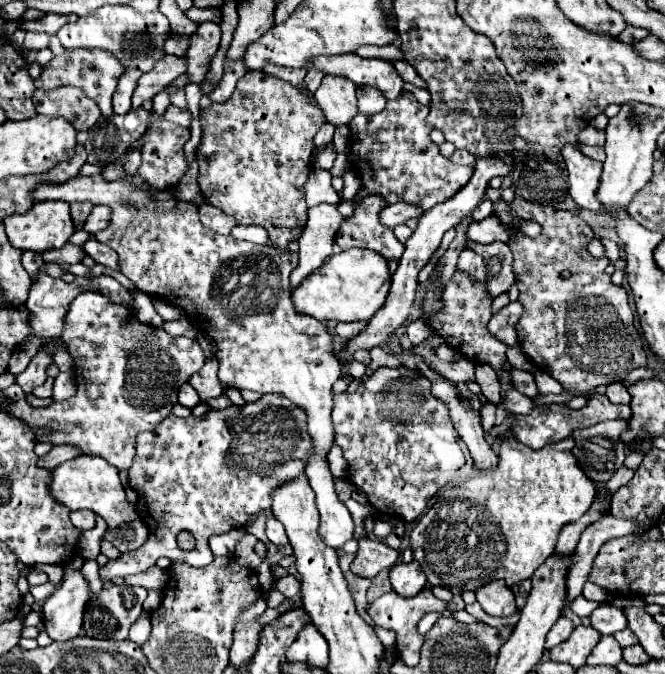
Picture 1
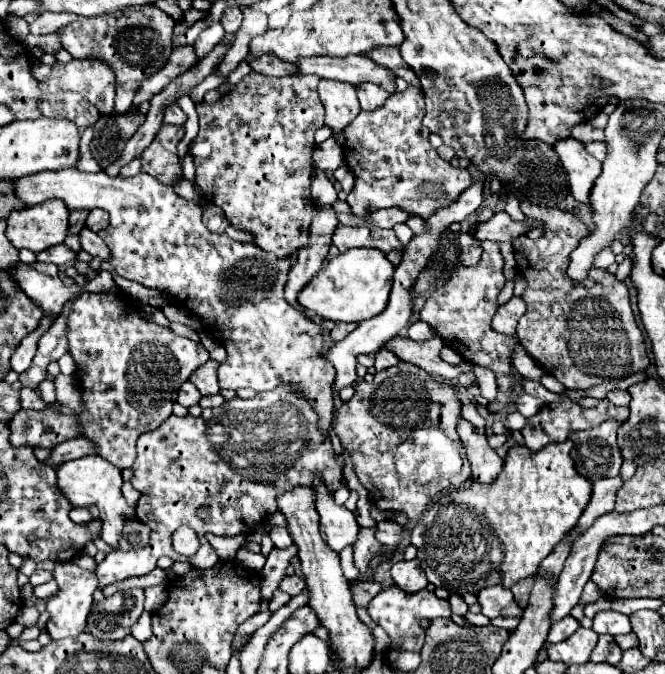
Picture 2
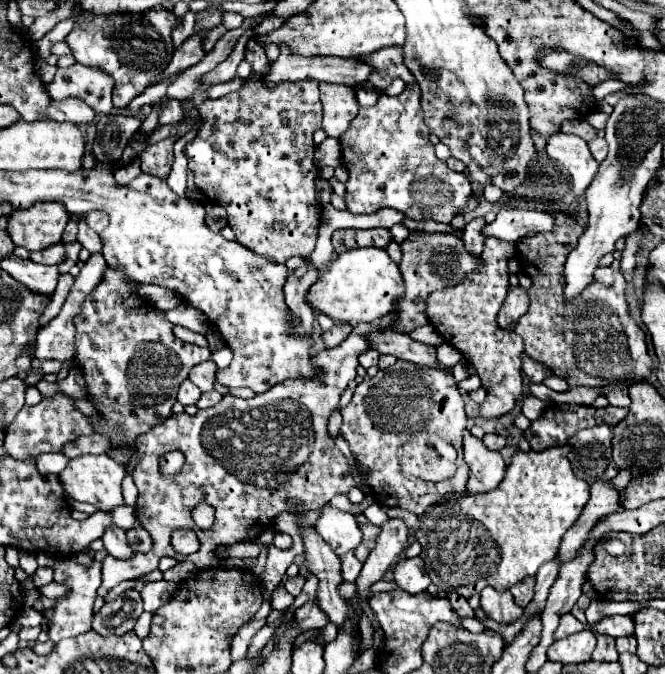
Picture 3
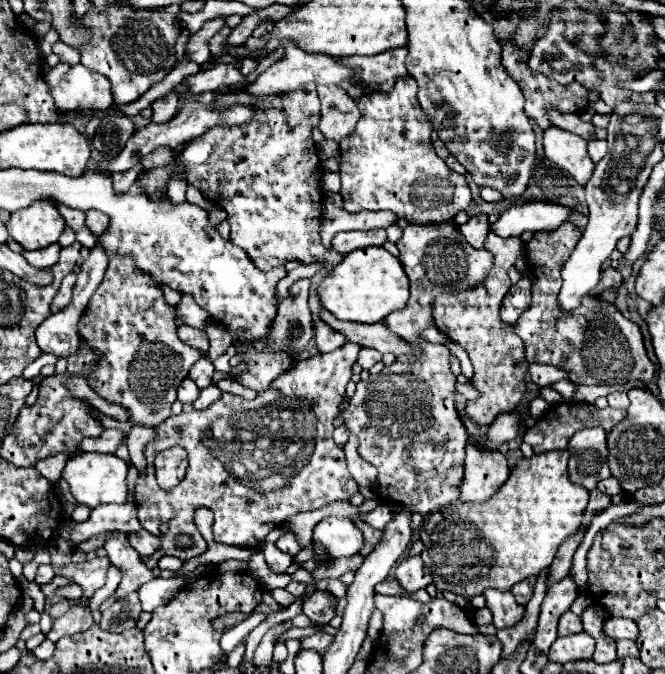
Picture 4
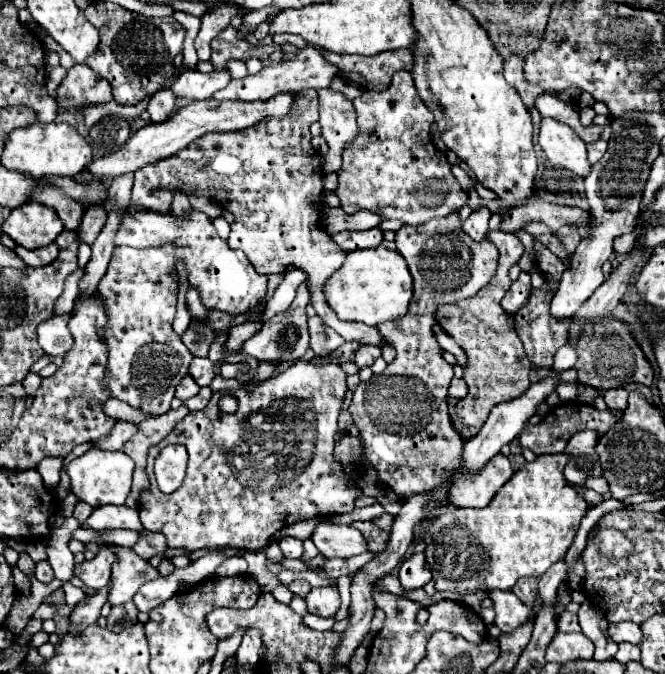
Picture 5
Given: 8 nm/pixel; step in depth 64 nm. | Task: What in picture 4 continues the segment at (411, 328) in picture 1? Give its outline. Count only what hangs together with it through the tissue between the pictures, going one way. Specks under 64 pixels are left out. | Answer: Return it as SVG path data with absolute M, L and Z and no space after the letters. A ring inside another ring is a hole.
M432 325L425 329L420 337L428 342L434 343L434 344L446 344L448 341L448 338L445 334L442 334L438 328L436 328L435 325Z

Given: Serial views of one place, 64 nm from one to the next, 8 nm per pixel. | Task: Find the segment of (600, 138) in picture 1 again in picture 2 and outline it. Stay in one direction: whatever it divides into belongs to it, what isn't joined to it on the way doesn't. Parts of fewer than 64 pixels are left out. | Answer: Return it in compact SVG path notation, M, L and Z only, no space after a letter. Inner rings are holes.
M584 122L584 124L580 124L580 126L576 126L572 130L572 138L576 138L582 144L588 144L588 142L604 142L604 130L596 130L588 122Z

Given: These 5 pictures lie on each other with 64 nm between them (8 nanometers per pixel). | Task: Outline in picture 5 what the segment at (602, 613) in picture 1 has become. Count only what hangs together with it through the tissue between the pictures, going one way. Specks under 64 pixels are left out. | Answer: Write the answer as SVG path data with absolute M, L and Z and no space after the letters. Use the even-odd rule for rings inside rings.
M616 622L608 626L608 636L614 642L630 642L630 644L638 644L640 642L640 626L634 622Z

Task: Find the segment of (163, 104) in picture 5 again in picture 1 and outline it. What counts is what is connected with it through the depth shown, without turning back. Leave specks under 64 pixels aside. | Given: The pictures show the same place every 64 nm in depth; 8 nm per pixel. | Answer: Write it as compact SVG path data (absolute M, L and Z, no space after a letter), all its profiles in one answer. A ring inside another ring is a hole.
M168 106L166 114L164 114L166 120L174 122L174 124L180 124L180 126L190 126L190 120L192 120L192 114L186 110L186 108L178 108L178 106Z

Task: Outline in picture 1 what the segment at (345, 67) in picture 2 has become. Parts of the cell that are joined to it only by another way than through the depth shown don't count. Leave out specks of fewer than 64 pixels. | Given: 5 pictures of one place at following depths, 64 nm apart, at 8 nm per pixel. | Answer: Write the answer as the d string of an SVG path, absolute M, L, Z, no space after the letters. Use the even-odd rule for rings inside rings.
M348 54L348 56L320 56L320 60L312 60L312 64L308 64L308 68L320 68L322 72L326 72L330 76L348 76L348 80L352 80L358 86L364 84L364 86L378 88L388 100L396 100L404 92L404 80L398 76L396 68L390 62L386 62L386 60L360 58L356 54Z

